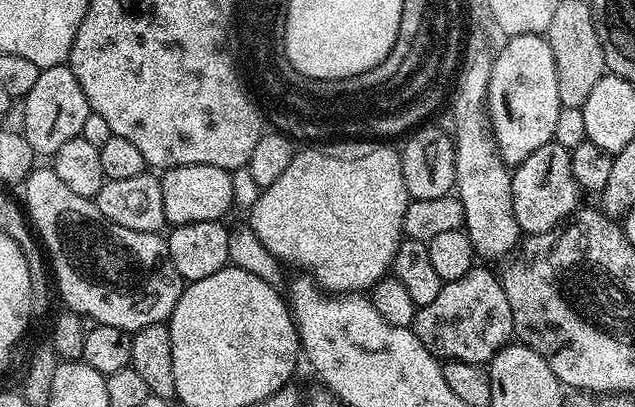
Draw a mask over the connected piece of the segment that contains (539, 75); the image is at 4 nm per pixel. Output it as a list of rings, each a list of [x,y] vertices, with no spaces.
[[[526,33],[523,36],[512,36],[507,45],[494,53],[491,61],[491,78],[487,91],[487,115],[491,118],[491,132],[499,148],[499,156],[509,166],[525,162],[533,150],[552,143],[557,130],[557,114],[564,108],[557,94],[557,70],[553,62],[553,50],[542,35]]]

